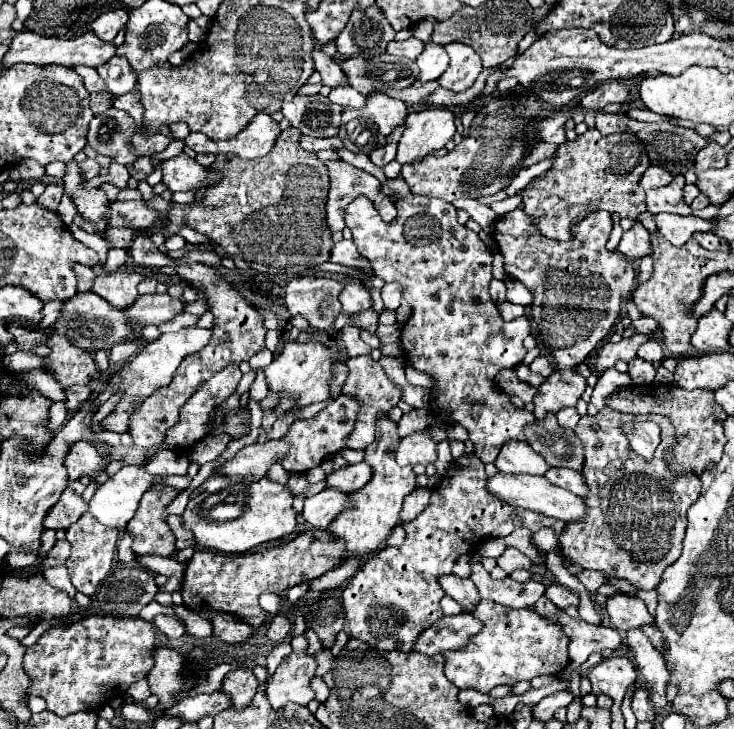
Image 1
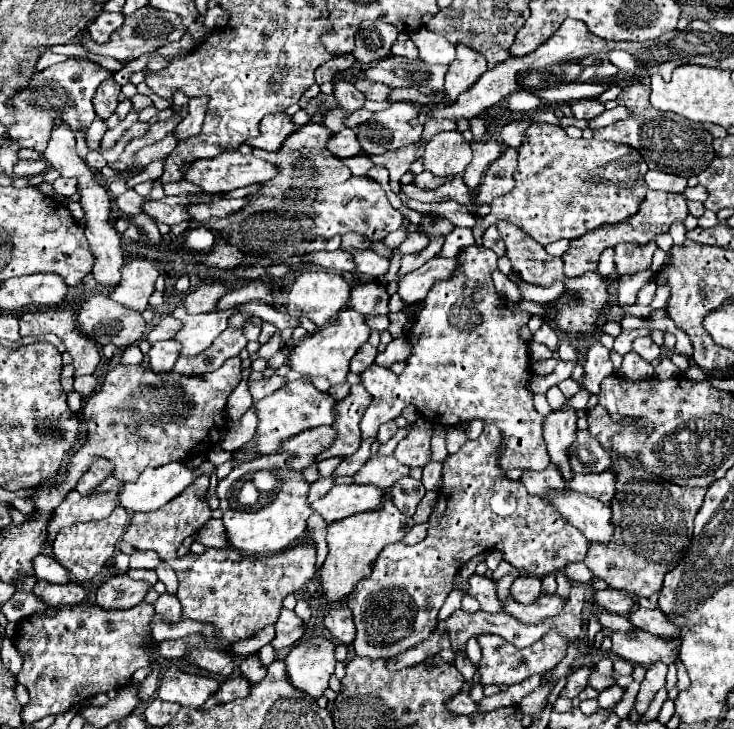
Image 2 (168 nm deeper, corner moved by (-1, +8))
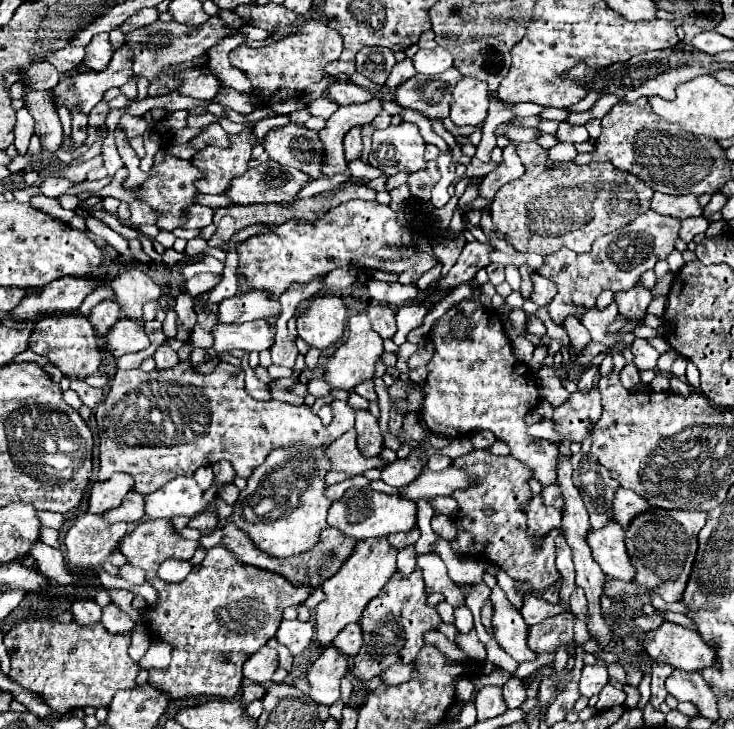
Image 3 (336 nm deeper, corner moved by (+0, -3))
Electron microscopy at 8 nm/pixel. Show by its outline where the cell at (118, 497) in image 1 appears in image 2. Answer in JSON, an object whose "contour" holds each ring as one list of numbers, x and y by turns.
{"contour":[[178,461,160,467,148,467,138,475,138,481,122,483,118,501,128,513,156,511,180,495,194,481,194,477,198,475]]}

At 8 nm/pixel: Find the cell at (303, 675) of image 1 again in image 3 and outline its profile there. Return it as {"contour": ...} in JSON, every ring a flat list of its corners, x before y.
{"contour":[[329,646,319,654,317,662,309,666,307,680,311,684,311,698,317,704,333,706,339,700,339,682,347,676,349,660,337,648]]}

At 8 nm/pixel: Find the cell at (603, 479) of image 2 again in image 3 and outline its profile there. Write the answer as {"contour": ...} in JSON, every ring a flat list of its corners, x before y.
{"contour":[[625,488,617,490,617,500,613,500,613,512,615,520,621,524,621,528,629,528,629,524,639,516,651,512,651,506,645,498,637,496,635,492,629,492]]}

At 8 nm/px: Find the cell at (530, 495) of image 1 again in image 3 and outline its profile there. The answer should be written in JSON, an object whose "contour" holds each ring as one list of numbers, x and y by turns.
{"contour":[[617,522,609,524,609,528,601,528,601,532,591,530,587,540,595,562,607,576,623,582,633,580,635,568,631,568,631,560,625,550,625,530]]}

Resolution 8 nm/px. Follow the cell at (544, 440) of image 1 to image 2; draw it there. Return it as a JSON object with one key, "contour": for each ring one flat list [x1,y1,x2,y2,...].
{"contour":[[576,429,576,441,568,449,568,457,574,473,600,473,610,469,610,457,606,457,606,451,584,429]]}

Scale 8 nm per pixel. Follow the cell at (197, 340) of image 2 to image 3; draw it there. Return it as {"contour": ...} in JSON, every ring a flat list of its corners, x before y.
{"contour":[[253,320,243,324,219,324,213,330,215,336,215,350,229,352,229,350,247,350,247,352,261,352,269,350,275,342,275,334,271,332,271,324,267,320]]}

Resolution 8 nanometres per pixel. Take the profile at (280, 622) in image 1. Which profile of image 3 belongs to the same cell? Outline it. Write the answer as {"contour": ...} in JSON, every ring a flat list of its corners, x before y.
{"contour":[[283,620,277,630,277,640,287,646,293,656,297,656,313,642,313,624,301,620]]}

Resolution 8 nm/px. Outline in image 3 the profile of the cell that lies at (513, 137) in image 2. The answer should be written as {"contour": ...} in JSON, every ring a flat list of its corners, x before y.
{"contour":[[473,158,473,162,467,166,465,176,467,176,467,178,481,178,481,176,487,176,495,166,497,166,497,164,493,164,493,162,483,164,483,162,479,162,477,158]]}

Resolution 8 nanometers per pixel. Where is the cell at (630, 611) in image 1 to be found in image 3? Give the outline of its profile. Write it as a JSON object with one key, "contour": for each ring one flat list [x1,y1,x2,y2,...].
{"contour":[[665,622,661,628,647,632,645,652,653,660,665,660,683,672,701,672,703,668,717,666,717,656,703,638,673,622]]}

